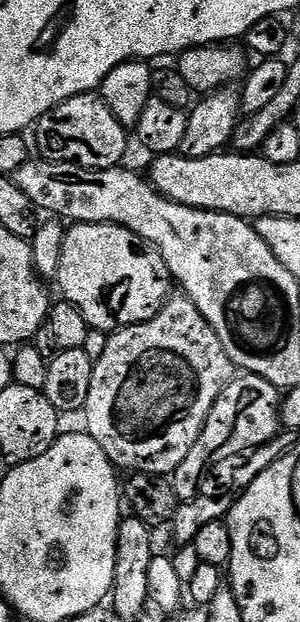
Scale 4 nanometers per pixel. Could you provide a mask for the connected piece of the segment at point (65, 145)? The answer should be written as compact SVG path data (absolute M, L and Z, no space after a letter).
M93 92L91 94L79 94L74 96L70 100L66 100L62 104L58 104L50 112L46 112L40 117L39 122L34 127L34 133L36 133L36 142L34 138L34 146L40 149L39 157L46 162L65 162L66 164L78 164L82 168L90 168L91 170L115 170L121 165L120 162L124 158L124 153L128 150L128 134L129 131L122 124L118 124L118 120L114 116L114 112L110 112L110 108L105 104L103 98L100 97L99 93Z

